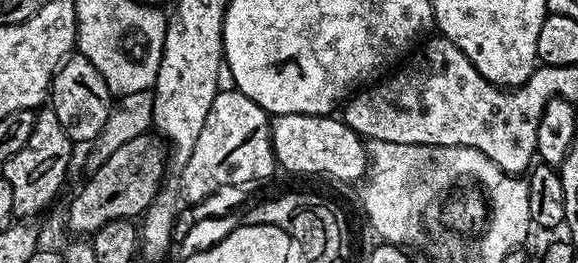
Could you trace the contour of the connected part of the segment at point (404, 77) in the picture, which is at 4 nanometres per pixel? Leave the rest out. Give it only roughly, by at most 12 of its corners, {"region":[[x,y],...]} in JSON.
{"region":[[436,38],[342,105],[360,138],[526,173],[549,99]]}

